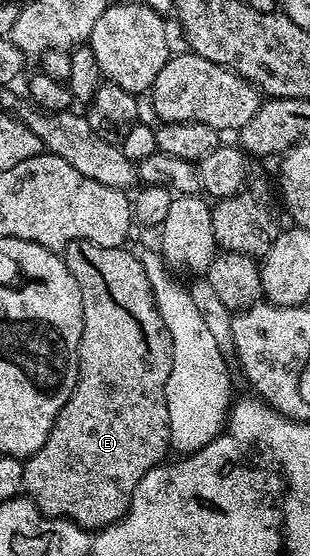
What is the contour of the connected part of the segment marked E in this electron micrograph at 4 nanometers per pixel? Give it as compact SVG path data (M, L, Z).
M85 240L71 242L61 257L66 262L73 280L77 280L77 288L81 292L83 301L83 331L79 341L79 372L75 376L75 387L69 396L69 400L61 408L61 412L55 417L55 423L51 426L49 436L37 452L33 452L30 458L23 462L23 490L26 497L41 513L49 518L65 518L68 522L76 522L85 530L102 530L104 526L119 521L125 517L127 509L131 507L133 492L145 476L145 472L152 466L160 465L168 457L171 450L171 429L169 428L169 408L165 400L165 384L169 380L169 372L173 364L173 352L171 351L171 337L161 320L161 316L155 307L155 297L151 294L151 285L145 276L145 268L141 268L138 257L130 254L123 246L98 246Z

